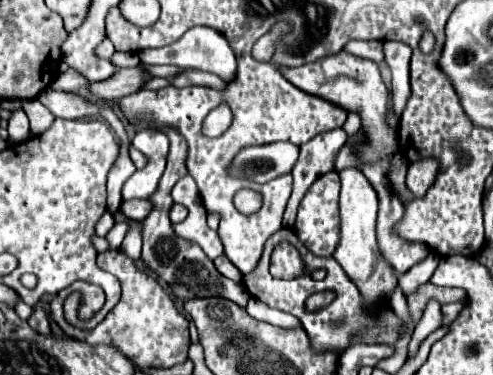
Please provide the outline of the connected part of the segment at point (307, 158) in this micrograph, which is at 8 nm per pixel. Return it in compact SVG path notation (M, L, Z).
M338 127L338 129L324 131L316 135L314 139L310 139L308 143L300 145L300 159L292 169L294 189L292 189L288 207L284 211L284 227L290 227L290 229L294 227L296 211L298 211L302 197L306 195L306 191L310 189L310 185L316 181L318 175L324 175L326 171L334 169L332 163L334 163L336 151L344 143L346 143L346 131Z

